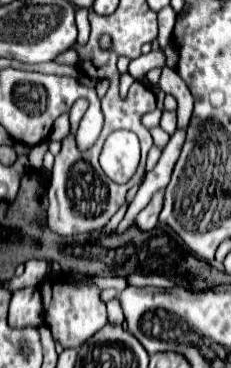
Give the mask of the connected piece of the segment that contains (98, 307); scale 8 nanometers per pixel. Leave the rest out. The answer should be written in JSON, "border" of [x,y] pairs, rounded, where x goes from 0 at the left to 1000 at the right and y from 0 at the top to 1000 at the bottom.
{"border":[[[199,753],[173,774],[182,823],[190,823],[190,867],[216,889],[234,921],[251,921],[277,948],[286,943],[355,943],[407,905],[424,905],[459,878],[459,829],[433,818],[433,785],[416,780],[312,780],[268,758]]]}

